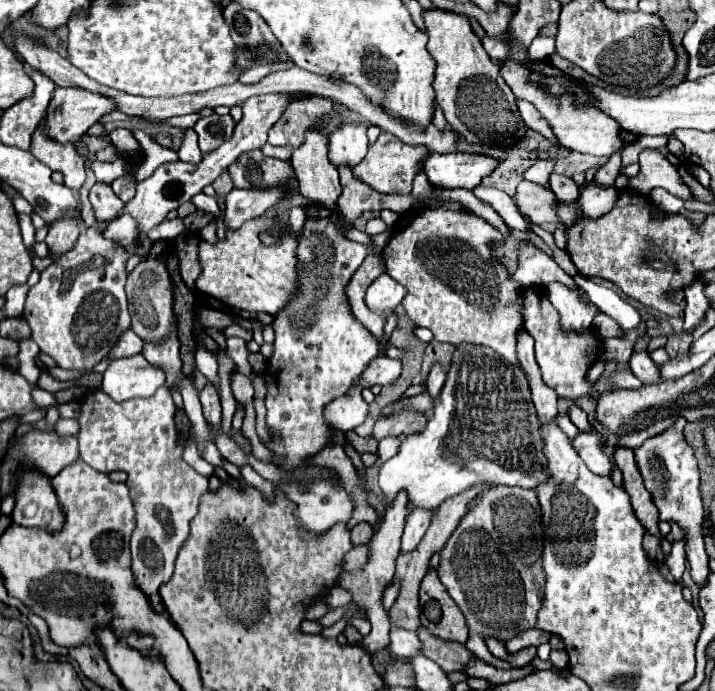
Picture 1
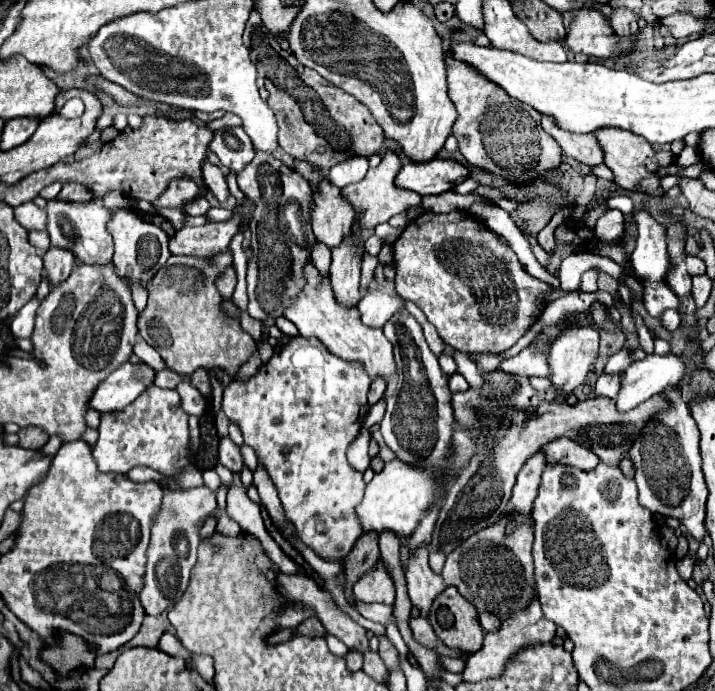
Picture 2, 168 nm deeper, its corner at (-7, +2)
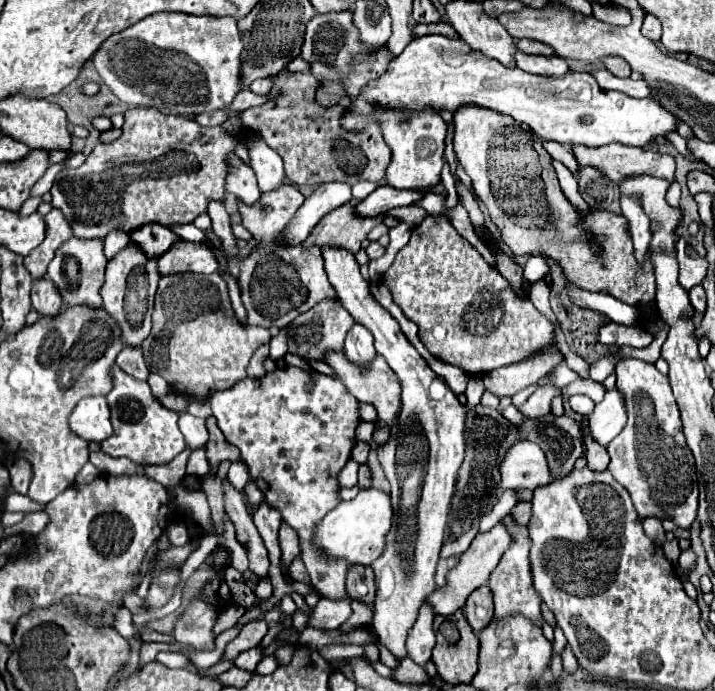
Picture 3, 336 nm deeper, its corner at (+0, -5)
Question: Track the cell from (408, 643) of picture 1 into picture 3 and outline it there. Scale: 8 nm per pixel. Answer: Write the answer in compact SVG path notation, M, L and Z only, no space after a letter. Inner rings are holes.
M319 599L307 625L315 629L337 629L351 615L351 599Z

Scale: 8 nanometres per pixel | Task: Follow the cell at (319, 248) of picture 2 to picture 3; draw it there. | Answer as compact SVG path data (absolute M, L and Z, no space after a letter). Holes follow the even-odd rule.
M281 329L279 335L271 339L269 345L271 345L271 353L269 353L269 357L271 357L273 361L279 361L279 359L287 353L287 329Z

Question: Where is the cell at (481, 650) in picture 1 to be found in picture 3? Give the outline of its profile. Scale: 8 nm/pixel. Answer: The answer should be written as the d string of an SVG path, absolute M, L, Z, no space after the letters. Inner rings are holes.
M421 607L419 611L419 619L413 625L413 629L409 631L409 639L407 639L407 647L409 647L409 657L417 663L417 665L425 665L431 661L431 651L435 647L435 633L433 633L433 611L429 611L429 607Z

